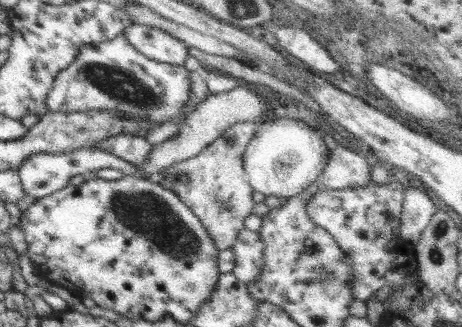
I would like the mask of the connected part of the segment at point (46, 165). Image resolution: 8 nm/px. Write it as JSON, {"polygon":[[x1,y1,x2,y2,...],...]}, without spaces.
{"polygon":[[98,147,92,148,77,148,76,150,69,150,68,152,50,154,41,152,38,154,31,154,28,158,25,158,17,170,20,177,20,184,24,188,24,193,27,194,27,198,30,200,36,200,49,194,56,193,58,190,62,190,69,185,70,178,72,176,78,176,82,174,86,177,96,177,97,172,100,169,113,168,119,170,126,176,133,176,134,178,149,179,139,167,122,160,117,156,114,156,110,152,106,152]]}

